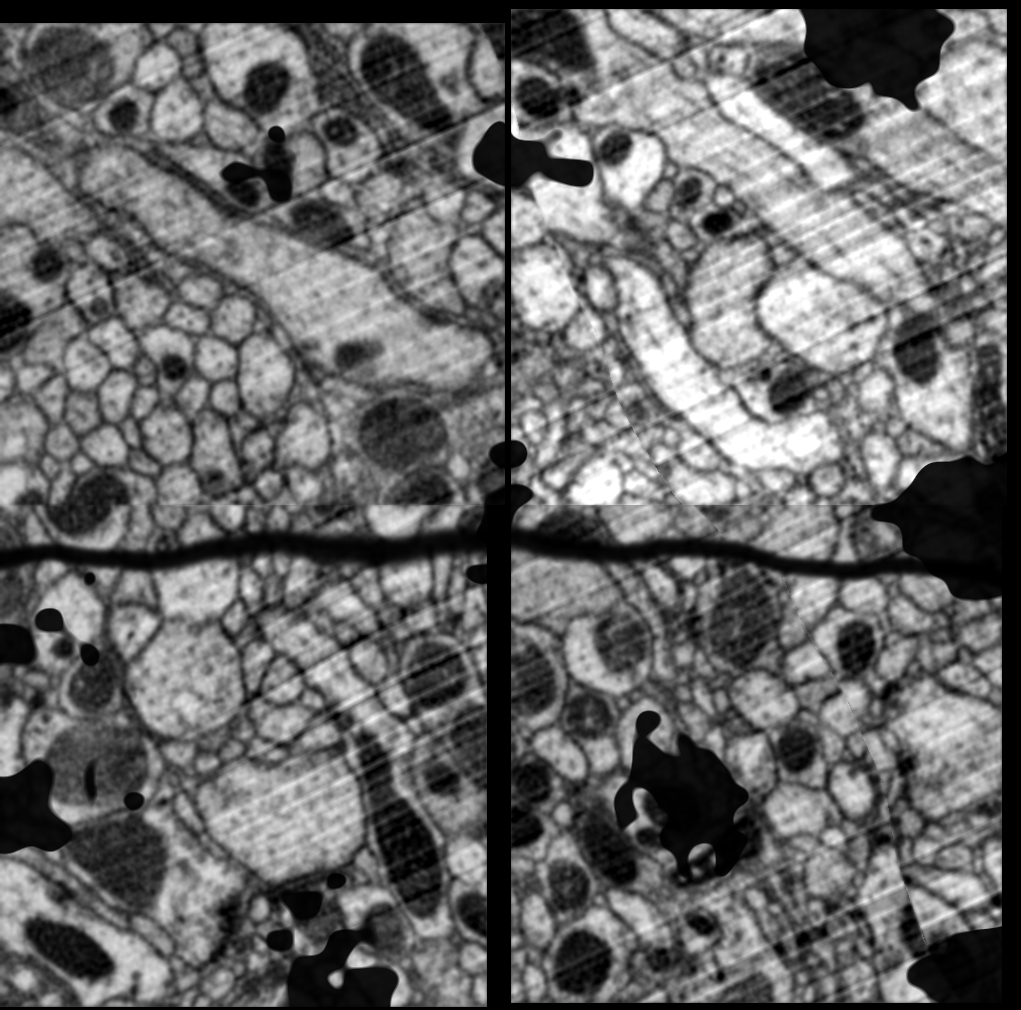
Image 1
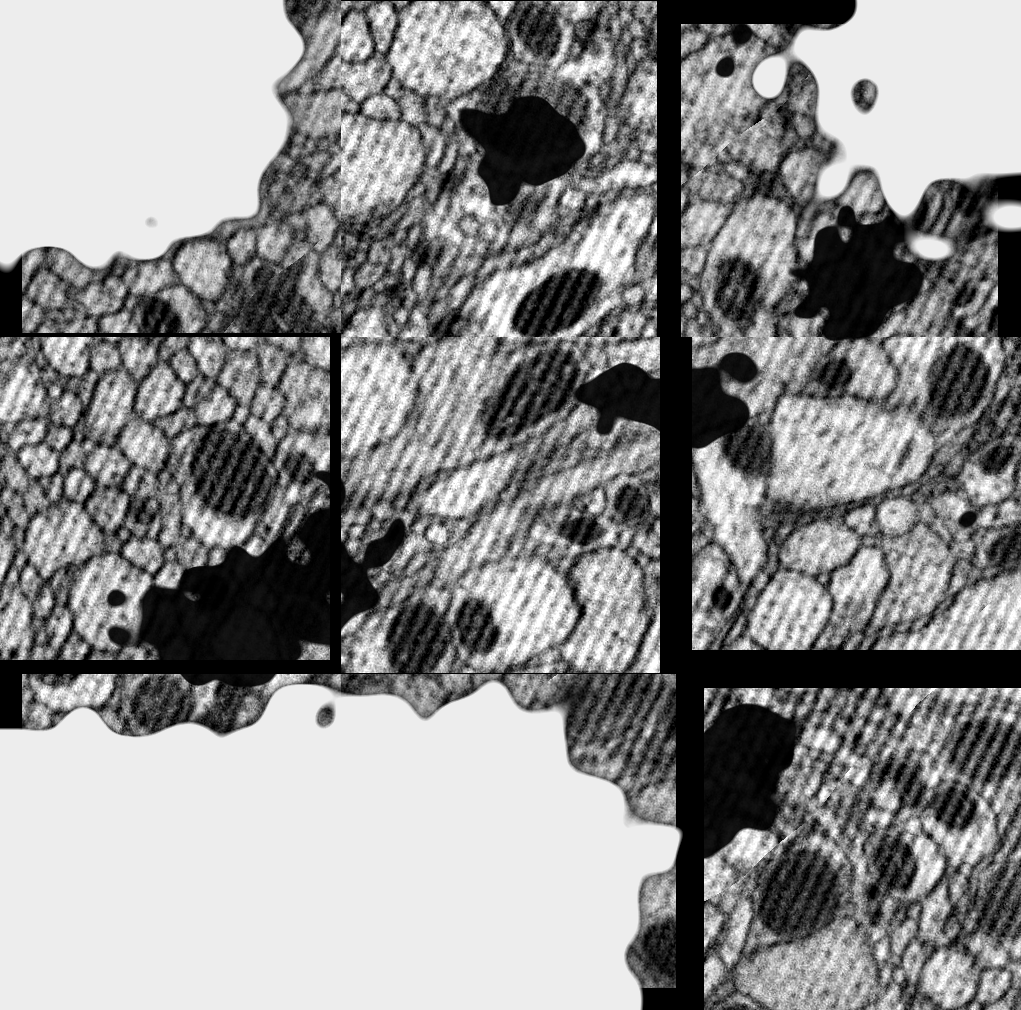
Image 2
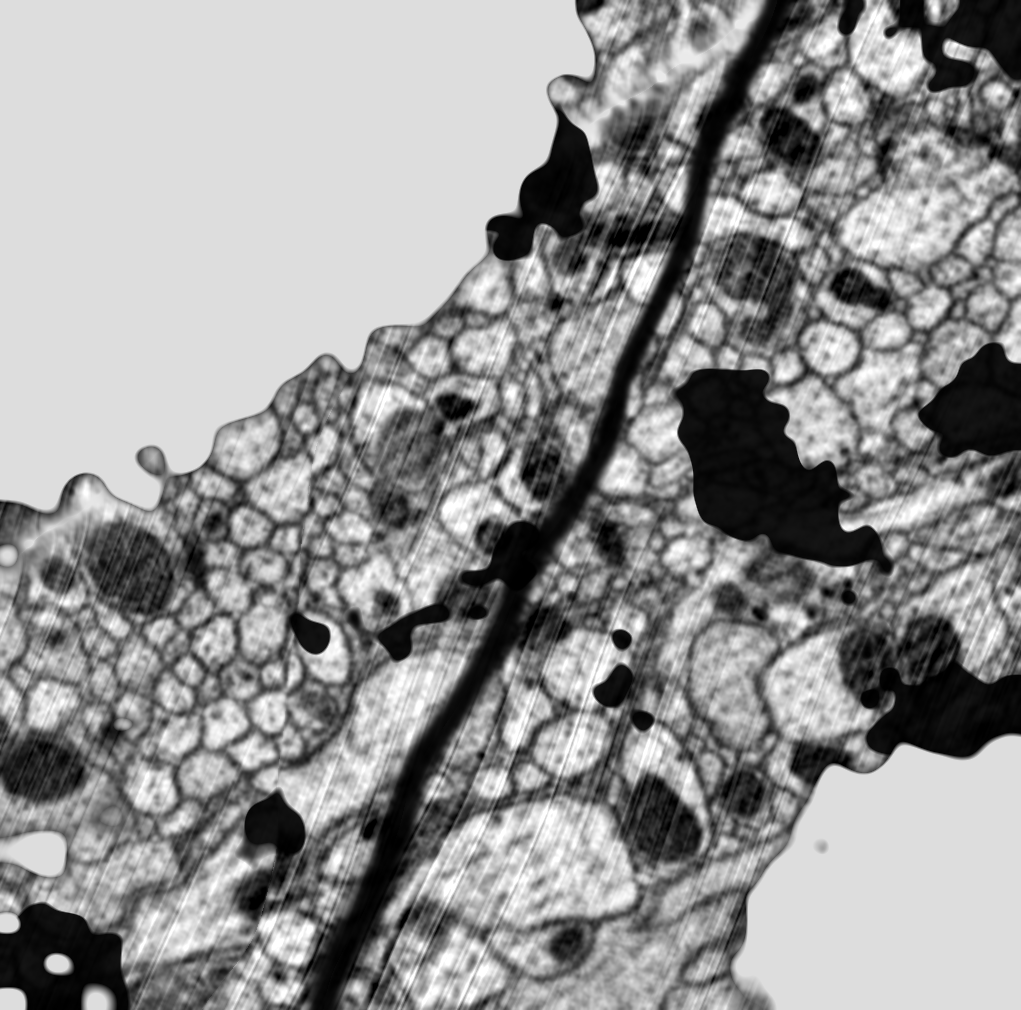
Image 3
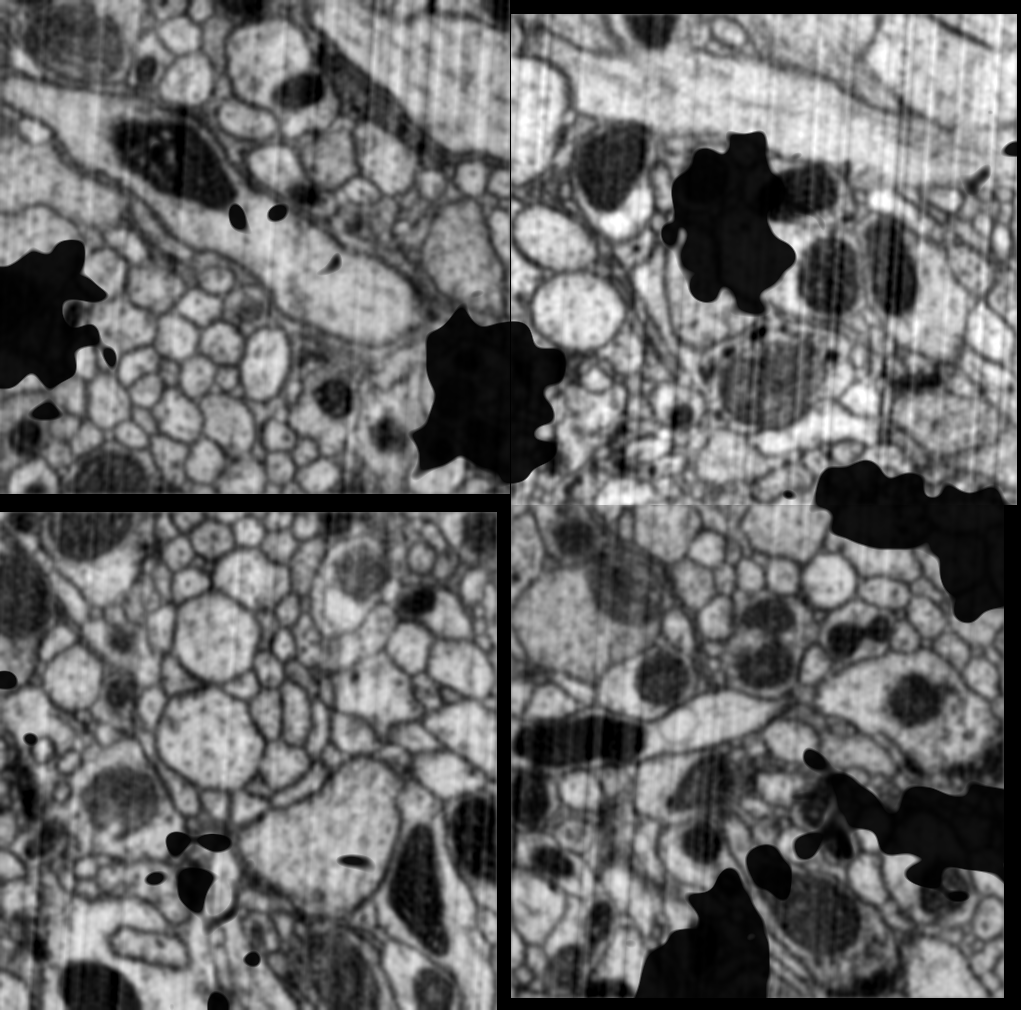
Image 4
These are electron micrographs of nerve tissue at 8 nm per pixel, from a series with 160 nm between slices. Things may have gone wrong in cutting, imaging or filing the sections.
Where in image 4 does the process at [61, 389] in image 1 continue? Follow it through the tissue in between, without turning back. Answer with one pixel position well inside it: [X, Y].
[68, 392]

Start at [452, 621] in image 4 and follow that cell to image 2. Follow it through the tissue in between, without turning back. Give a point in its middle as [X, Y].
[990, 954]

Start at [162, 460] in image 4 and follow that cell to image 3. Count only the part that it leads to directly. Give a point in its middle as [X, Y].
[198, 608]

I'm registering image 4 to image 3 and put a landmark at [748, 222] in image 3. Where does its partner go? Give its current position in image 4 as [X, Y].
[762, 711]

